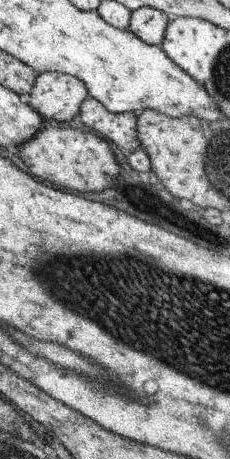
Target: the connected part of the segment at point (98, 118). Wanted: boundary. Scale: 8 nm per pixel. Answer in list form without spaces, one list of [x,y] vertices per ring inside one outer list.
[[[88,97],[79,112],[84,126],[94,129],[116,144],[118,148],[130,152],[141,146],[137,129],[137,116],[133,112],[115,115],[95,98]]]

